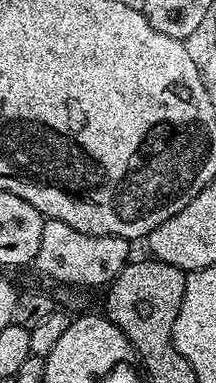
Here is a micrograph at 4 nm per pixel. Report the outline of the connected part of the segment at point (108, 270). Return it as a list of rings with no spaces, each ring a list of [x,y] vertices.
[[[46,219],[43,226],[43,238],[39,241],[39,254],[35,261],[38,268],[49,280],[58,280],[61,284],[74,284],[77,288],[101,288],[112,284],[113,280],[130,263],[130,241],[121,236],[96,236],[83,230],[75,230],[75,226],[67,226],[67,222]]]

